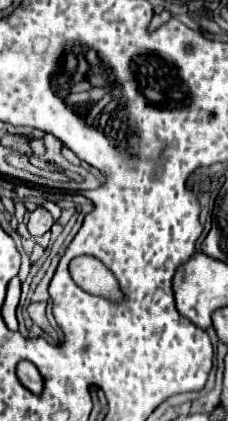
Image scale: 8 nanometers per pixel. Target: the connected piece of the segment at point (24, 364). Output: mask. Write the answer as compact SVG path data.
M20 361L16 367L16 375L20 383L30 389L34 395L38 395L44 389L44 377L38 373L38 367L30 361Z

